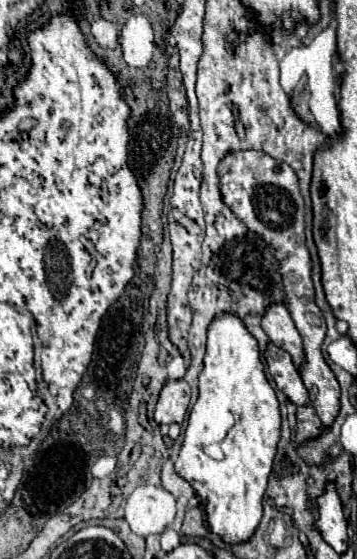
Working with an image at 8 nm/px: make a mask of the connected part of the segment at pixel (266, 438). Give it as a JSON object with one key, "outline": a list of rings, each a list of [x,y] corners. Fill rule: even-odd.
{"outline":[[[229,311],[217,315],[207,327],[207,351],[203,357],[203,371],[199,373],[199,399],[191,409],[187,437],[175,461],[175,469],[201,497],[201,503],[207,511],[207,523],[213,533],[223,537],[223,541],[241,543],[255,533],[255,527],[263,515],[261,503],[273,469],[279,437],[279,401],[265,377],[257,339],[245,329],[245,323],[237,313]],[[215,403],[239,415],[239,421],[223,439],[223,461],[215,461],[205,455],[199,443],[201,413],[213,409]]]}

